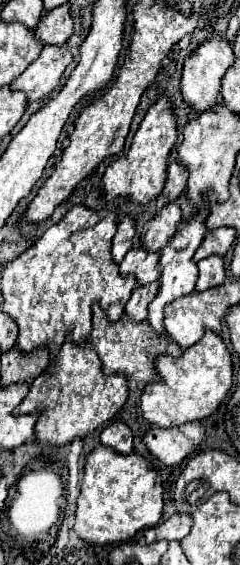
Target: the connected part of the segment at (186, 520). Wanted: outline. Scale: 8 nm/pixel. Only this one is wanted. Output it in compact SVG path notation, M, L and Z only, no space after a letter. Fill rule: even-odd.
M177 513L173 517L169 517L167 521L155 525L155 527L149 527L145 531L145 541L147 543L155 543L159 539L165 539L165 541L181 541L189 531L191 531L191 525L193 525L193 519L191 515L187 513Z

